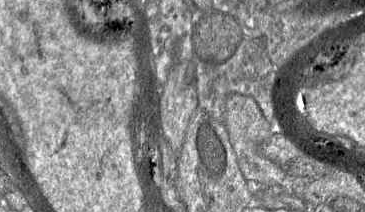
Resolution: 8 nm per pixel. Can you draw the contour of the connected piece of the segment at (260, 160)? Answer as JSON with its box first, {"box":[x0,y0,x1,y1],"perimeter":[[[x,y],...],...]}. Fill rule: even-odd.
{"box":[225,93,287,185],"perimeter":[[[232,93],[226,98],[225,126],[239,168],[247,182],[256,181],[262,185],[287,184],[286,172],[259,152],[259,145],[272,135],[272,128],[253,97]]]}

